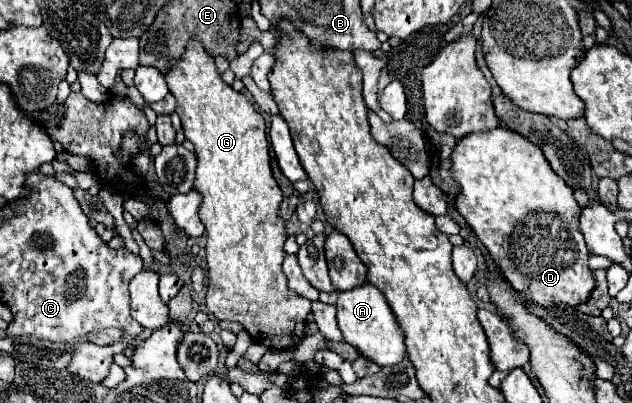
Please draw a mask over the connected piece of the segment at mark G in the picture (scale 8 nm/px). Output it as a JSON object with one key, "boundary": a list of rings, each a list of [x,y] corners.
{"boundary":[[[190,40],[184,54],[170,64],[164,76],[170,92],[176,98],[176,114],[182,120],[184,136],[194,144],[198,156],[194,190],[202,194],[198,216],[204,222],[208,236],[206,308],[214,314],[216,320],[240,322],[254,342],[270,350],[286,350],[304,338],[304,322],[310,314],[312,302],[292,292],[282,272],[282,248],[286,242],[284,222],[278,218],[282,190],[278,188],[270,170],[270,150],[264,118],[254,110],[252,102],[242,92],[236,92],[220,78],[214,66],[214,58],[206,54],[204,46],[198,40]]]}

